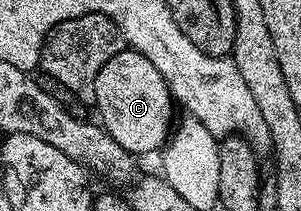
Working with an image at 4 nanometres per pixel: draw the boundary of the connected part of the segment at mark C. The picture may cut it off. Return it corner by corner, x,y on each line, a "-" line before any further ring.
132,50
115,54
99,70
94,82
95,110
101,115
99,123
111,134
111,138
115,138
115,142
119,142
119,146
123,146
123,150
142,154
141,152
155,150
157,152
165,147
171,136
171,125
174,123
175,101
163,74
159,74
159,70
144,54

